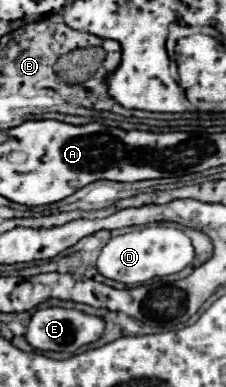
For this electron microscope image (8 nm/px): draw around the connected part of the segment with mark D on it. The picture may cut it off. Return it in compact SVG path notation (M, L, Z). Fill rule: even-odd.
M148 226L142 230L134 230L134 232L112 238L100 252L98 270L106 278L134 286L134 284L148 282L156 276L176 274L182 268L186 268L192 260L194 260L194 246L180 228Z

